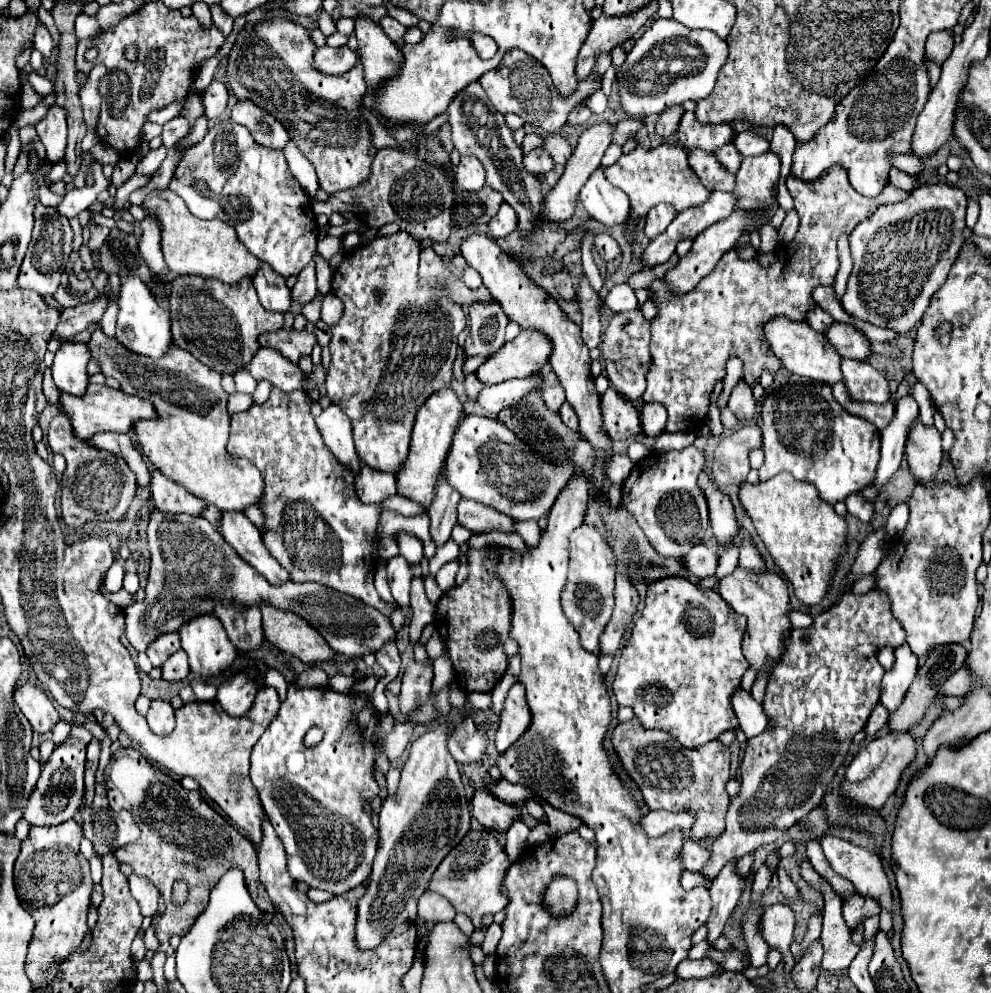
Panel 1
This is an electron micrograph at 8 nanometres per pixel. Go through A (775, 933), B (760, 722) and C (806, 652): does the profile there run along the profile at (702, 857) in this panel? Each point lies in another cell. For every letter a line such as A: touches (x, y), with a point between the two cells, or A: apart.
A: apart
B: apart
C: touches (708, 860)

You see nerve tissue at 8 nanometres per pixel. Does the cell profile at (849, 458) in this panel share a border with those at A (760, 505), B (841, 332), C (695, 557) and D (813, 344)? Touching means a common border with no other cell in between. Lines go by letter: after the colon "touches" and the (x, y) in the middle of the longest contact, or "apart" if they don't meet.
A: touches (802, 481)
B: apart
C: apart
D: touches (821, 382)

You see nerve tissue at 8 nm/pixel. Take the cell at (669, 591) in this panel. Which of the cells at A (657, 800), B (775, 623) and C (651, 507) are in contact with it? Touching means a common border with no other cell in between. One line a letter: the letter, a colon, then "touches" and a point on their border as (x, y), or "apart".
A: touches (671, 735)
B: touches (746, 624)
C: apart

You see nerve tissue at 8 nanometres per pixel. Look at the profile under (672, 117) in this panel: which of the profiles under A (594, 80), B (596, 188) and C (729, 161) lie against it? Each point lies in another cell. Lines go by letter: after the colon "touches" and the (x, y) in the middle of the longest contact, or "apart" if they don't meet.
A: apart
B: apart
C: apart

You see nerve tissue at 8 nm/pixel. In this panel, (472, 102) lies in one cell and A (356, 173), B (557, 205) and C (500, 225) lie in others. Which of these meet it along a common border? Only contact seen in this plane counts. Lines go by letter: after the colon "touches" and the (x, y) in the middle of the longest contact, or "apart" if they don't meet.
A: apart
B: touches (543, 209)
C: touches (514, 211)

